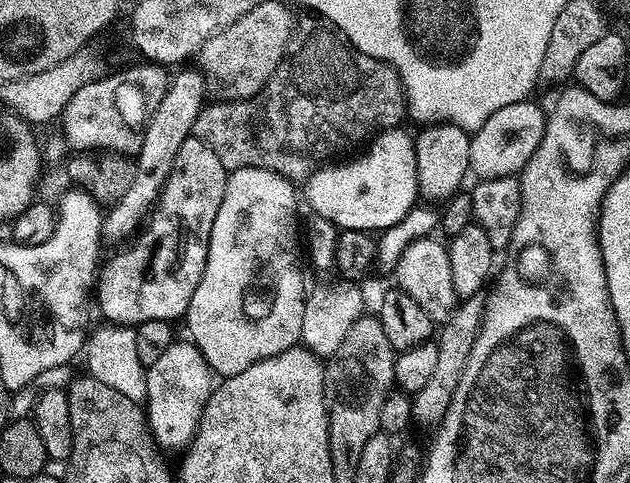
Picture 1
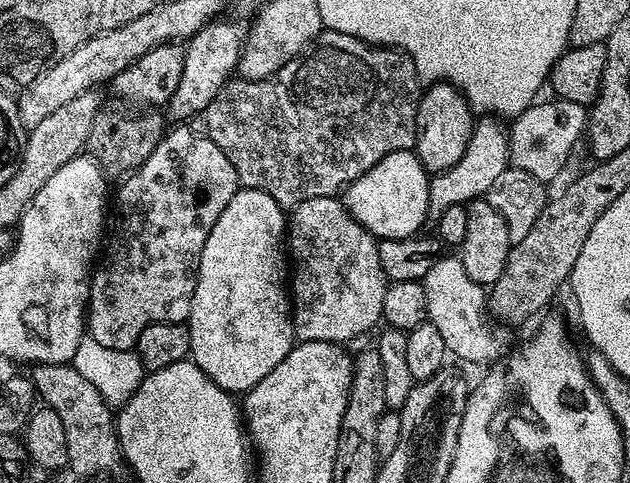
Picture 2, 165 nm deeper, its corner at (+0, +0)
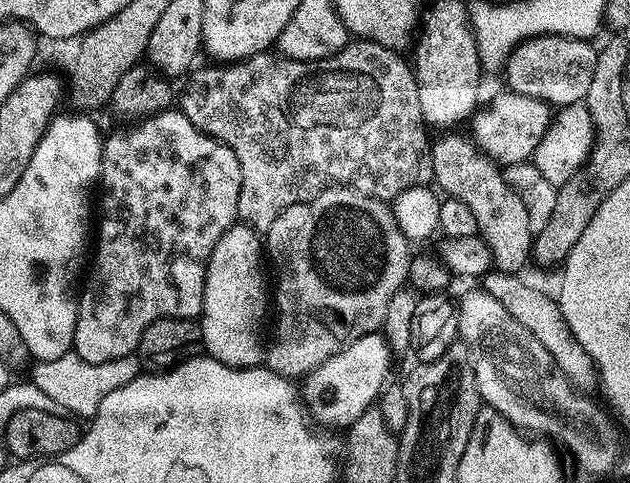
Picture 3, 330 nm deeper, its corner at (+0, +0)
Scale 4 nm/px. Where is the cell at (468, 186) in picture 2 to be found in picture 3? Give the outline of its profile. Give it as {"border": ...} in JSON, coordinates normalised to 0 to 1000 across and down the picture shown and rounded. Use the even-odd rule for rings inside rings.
{"border":[[[811,186],[798,188],[775,215],[771,211],[746,253],[751,296],[795,346],[843,333],[844,317],[851,313],[860,277],[867,273],[878,244],[871,217],[862,215],[854,203],[841,203]]]}

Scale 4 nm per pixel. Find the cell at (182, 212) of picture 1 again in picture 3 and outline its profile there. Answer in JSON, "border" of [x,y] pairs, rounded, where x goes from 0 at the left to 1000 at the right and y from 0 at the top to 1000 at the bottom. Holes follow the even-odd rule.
{"border":[[[284,228],[254,232],[249,240],[237,240],[217,255],[211,273],[184,273],[178,284],[165,290],[162,335],[159,337],[157,395],[165,395],[165,408],[156,414],[156,487],[149,497],[149,530],[152,522],[152,549],[140,571],[140,590],[132,590],[124,613],[121,634],[121,681],[114,716],[117,729],[140,752],[165,752],[176,745],[194,743],[197,737],[211,735],[221,723],[222,702],[238,675],[252,663],[302,663],[316,656],[324,638],[324,586],[330,536],[343,503],[352,493],[360,472],[376,462],[381,437],[378,435],[378,402],[384,385],[384,352],[378,344],[378,327],[371,327],[371,311],[338,282],[329,282],[295,236]]]}

